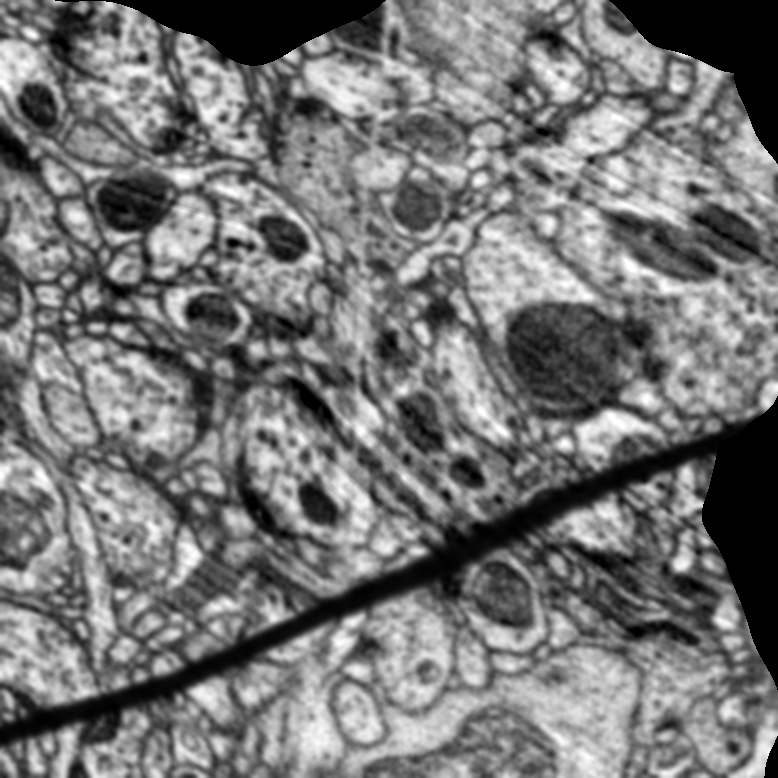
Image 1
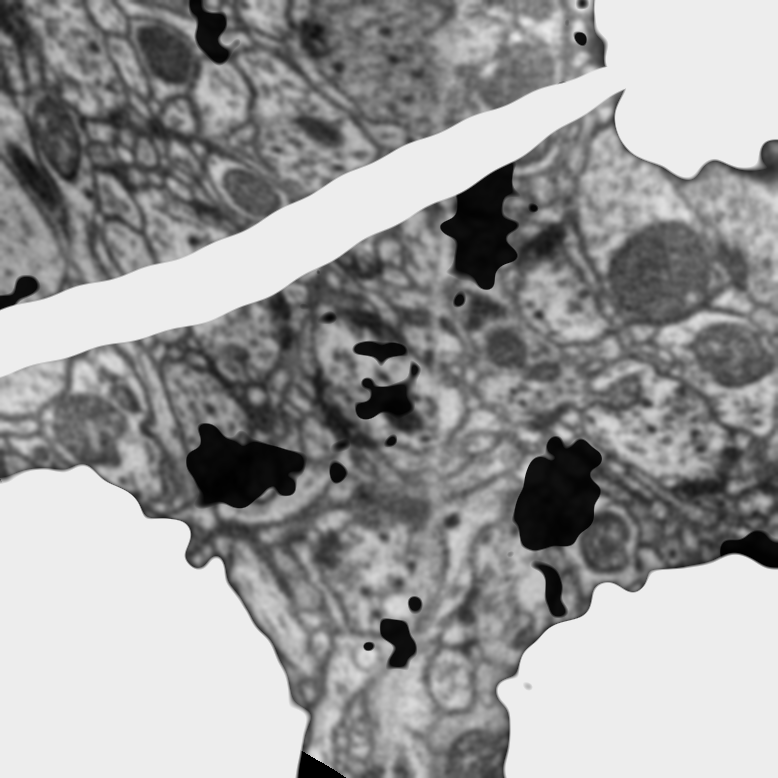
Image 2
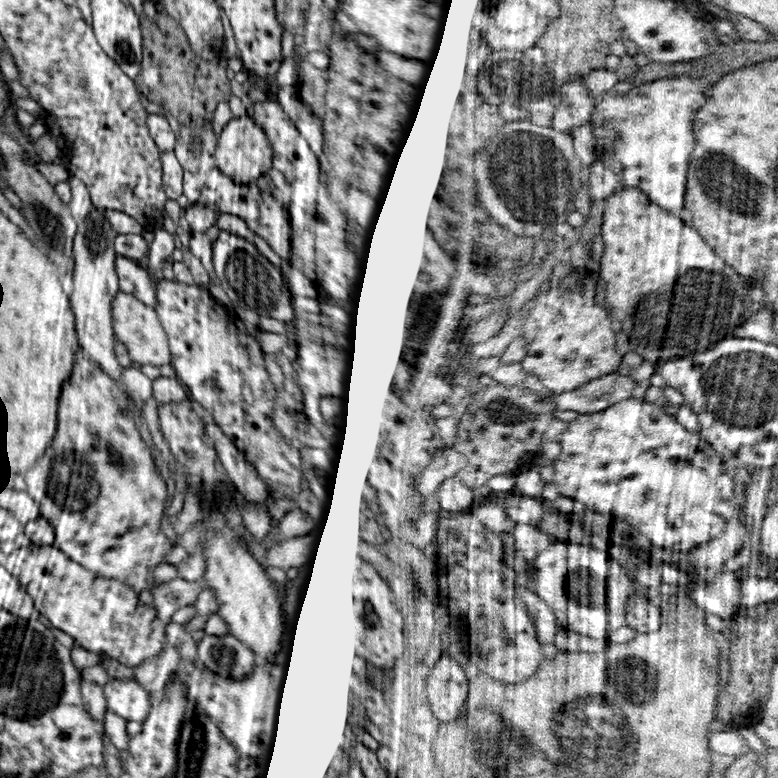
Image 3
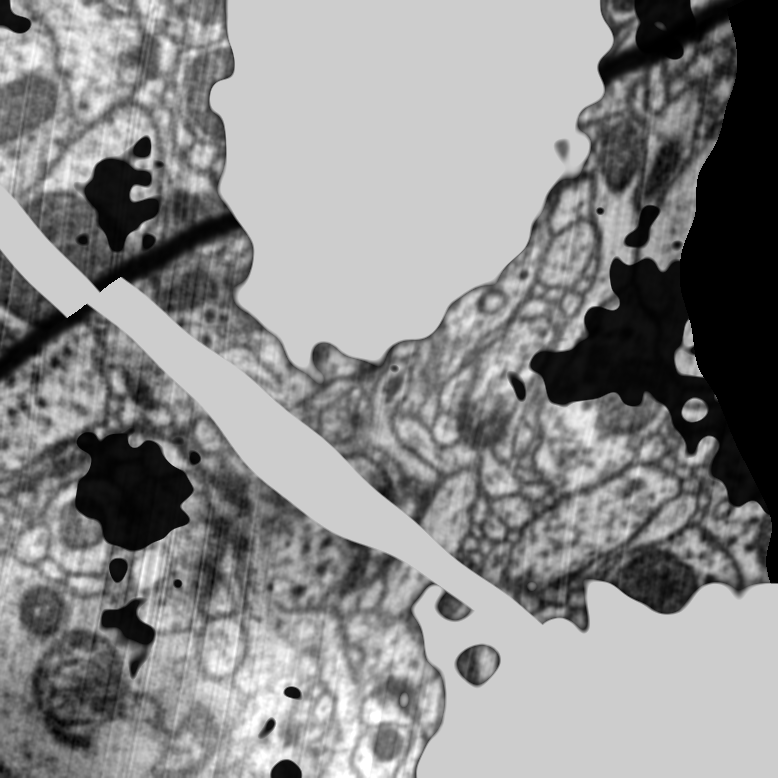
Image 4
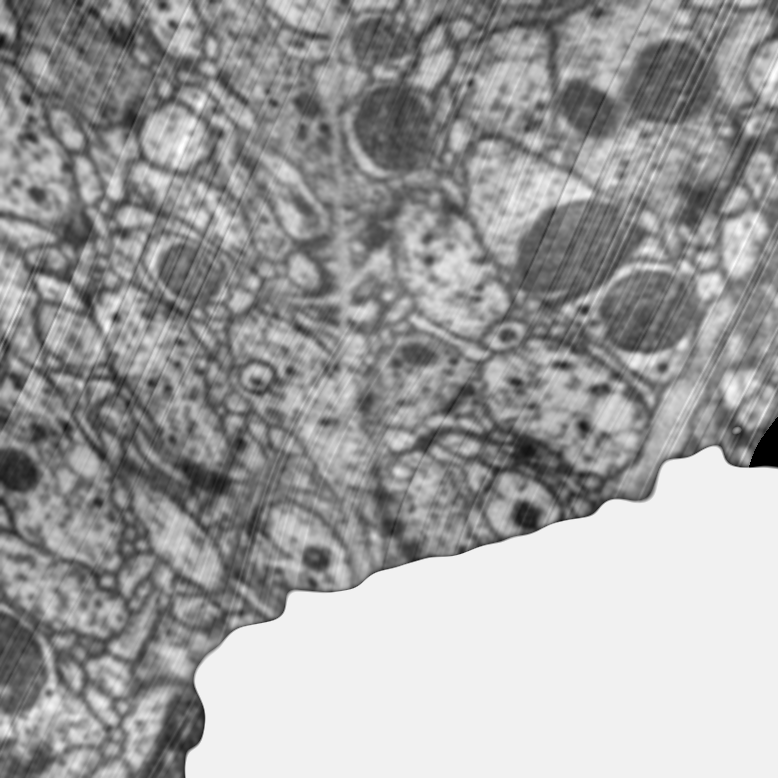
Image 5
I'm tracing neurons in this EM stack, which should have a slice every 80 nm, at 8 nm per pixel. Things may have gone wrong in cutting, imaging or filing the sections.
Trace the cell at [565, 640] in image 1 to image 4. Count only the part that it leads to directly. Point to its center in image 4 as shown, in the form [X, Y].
[29, 546]

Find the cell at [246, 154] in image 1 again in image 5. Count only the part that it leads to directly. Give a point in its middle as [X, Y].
[173, 18]

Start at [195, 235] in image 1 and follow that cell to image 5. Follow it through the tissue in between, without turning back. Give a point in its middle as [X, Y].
[176, 138]

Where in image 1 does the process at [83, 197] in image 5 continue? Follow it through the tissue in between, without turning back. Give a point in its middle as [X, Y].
[76, 216]

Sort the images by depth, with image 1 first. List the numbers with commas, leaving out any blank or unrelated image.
1, 2, 4, 3, 5

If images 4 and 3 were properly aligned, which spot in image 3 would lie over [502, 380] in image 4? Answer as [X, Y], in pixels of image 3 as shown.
[203, 462]

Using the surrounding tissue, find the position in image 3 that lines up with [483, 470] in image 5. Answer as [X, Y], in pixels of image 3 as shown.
[538, 539]

